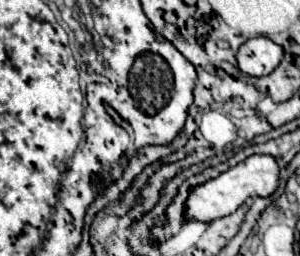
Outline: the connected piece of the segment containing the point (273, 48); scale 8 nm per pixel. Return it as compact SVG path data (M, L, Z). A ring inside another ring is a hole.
M251 38L237 52L239 70L249 76L271 74L283 58L283 48L269 38Z

